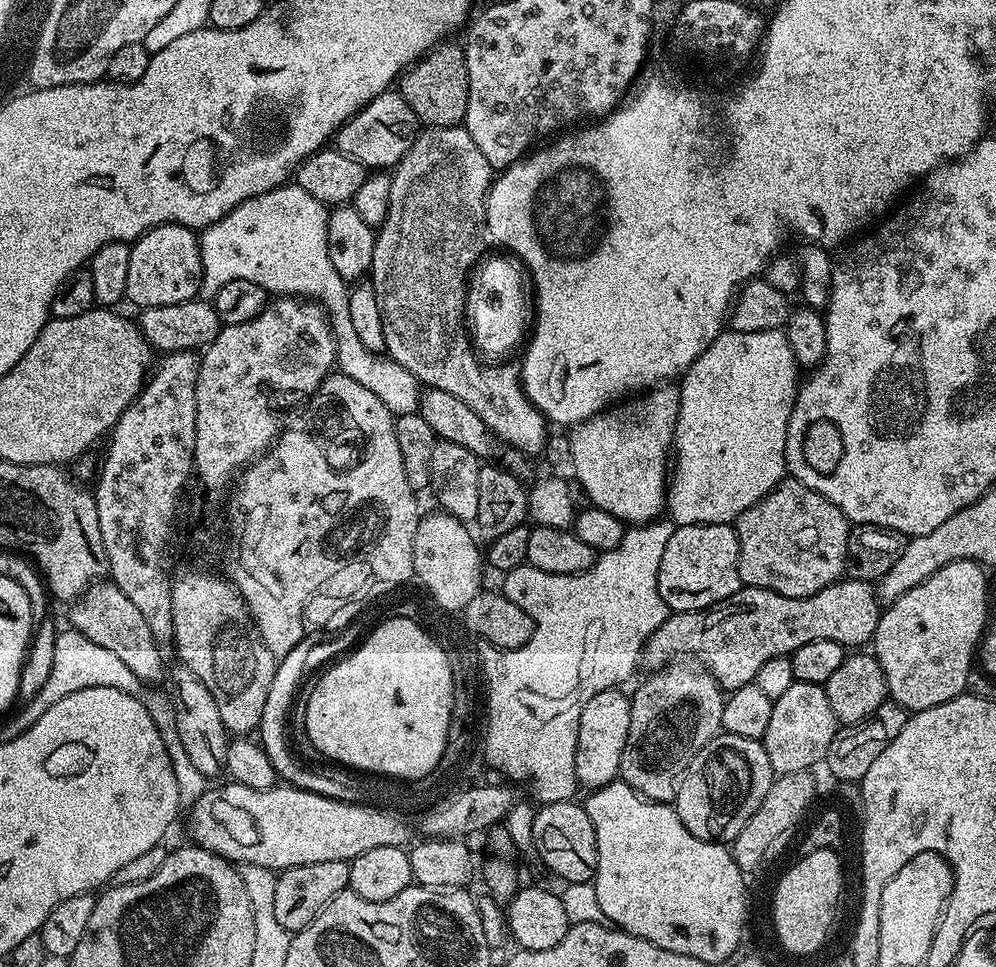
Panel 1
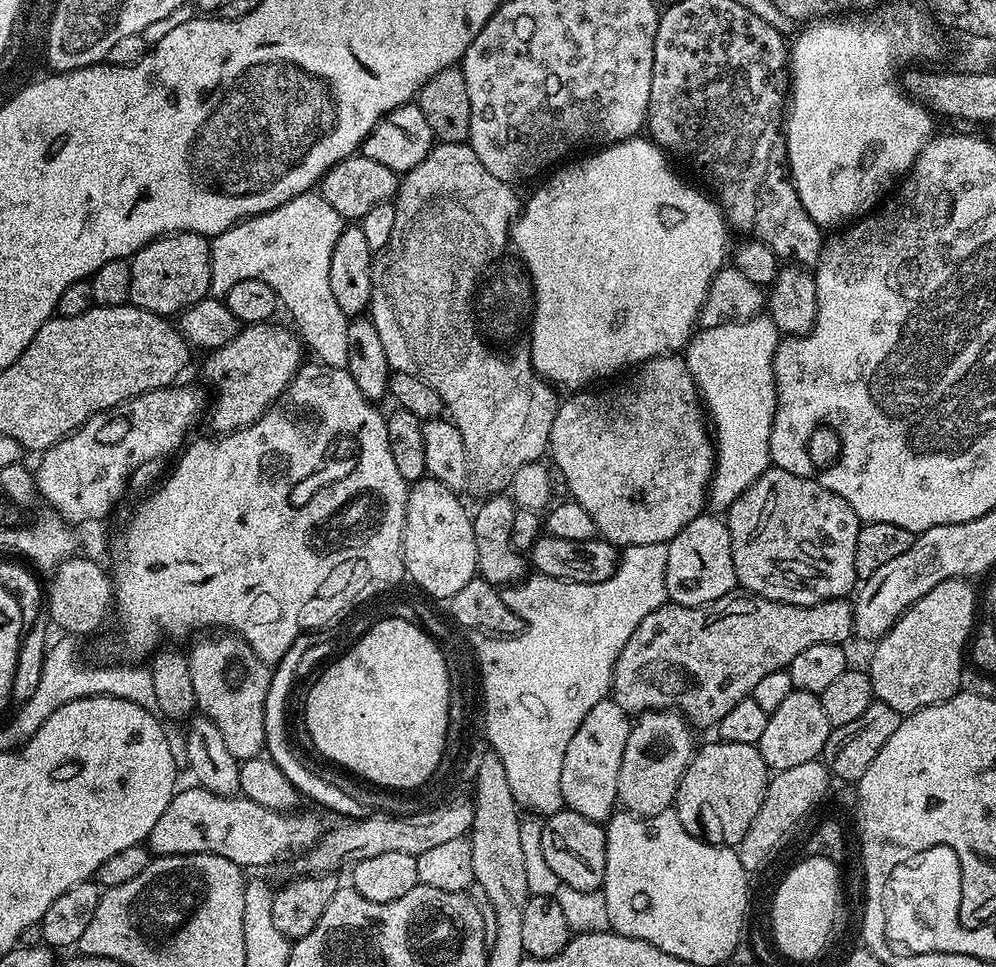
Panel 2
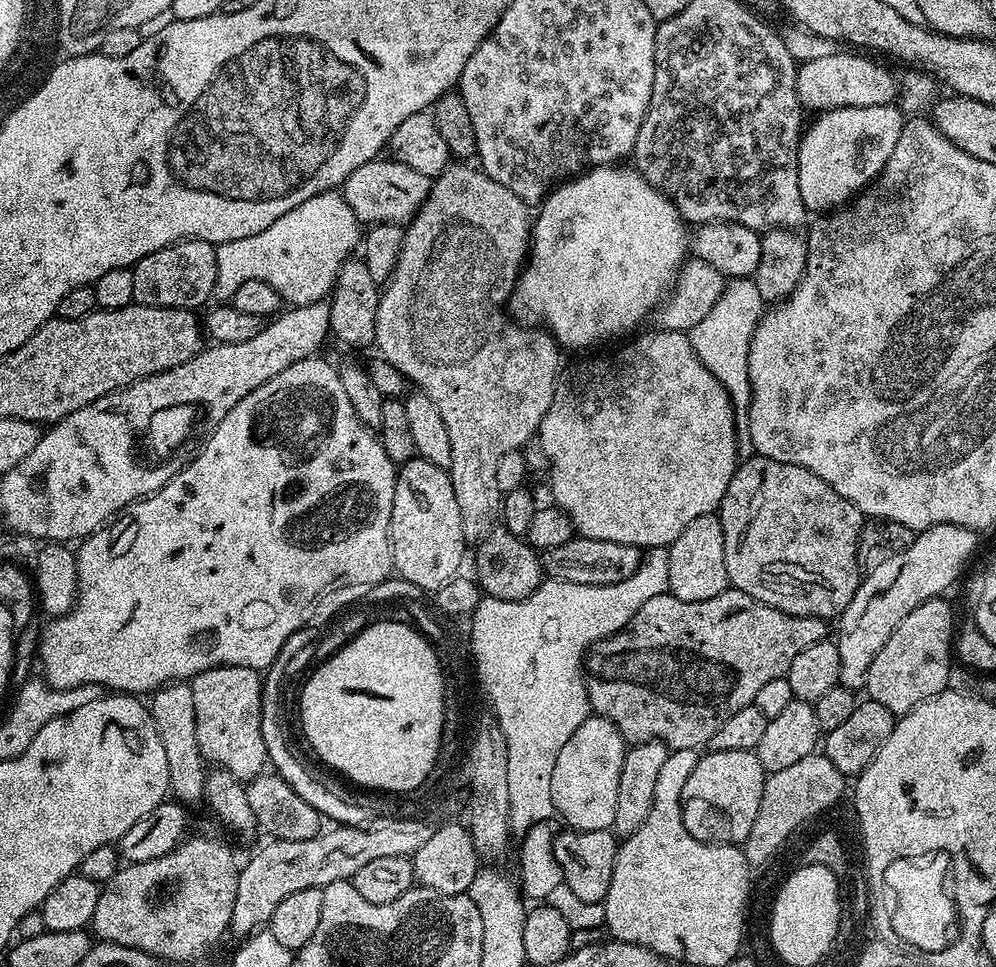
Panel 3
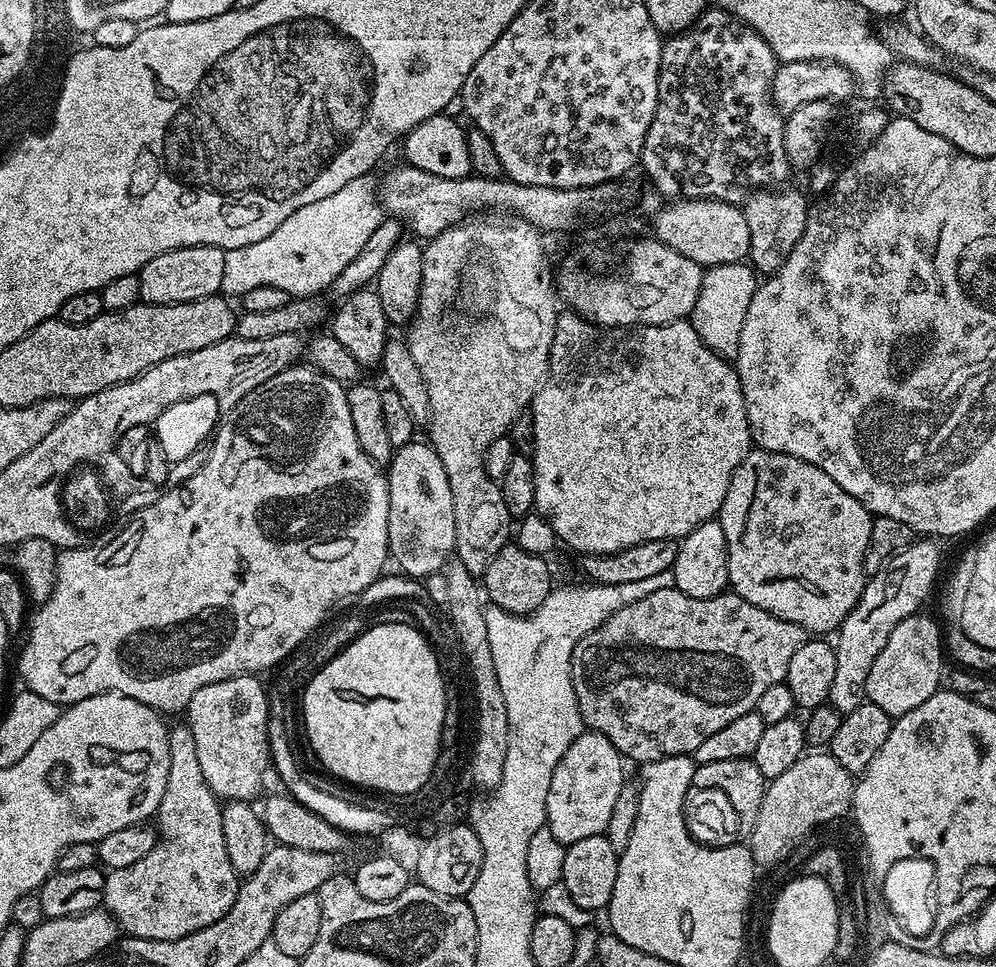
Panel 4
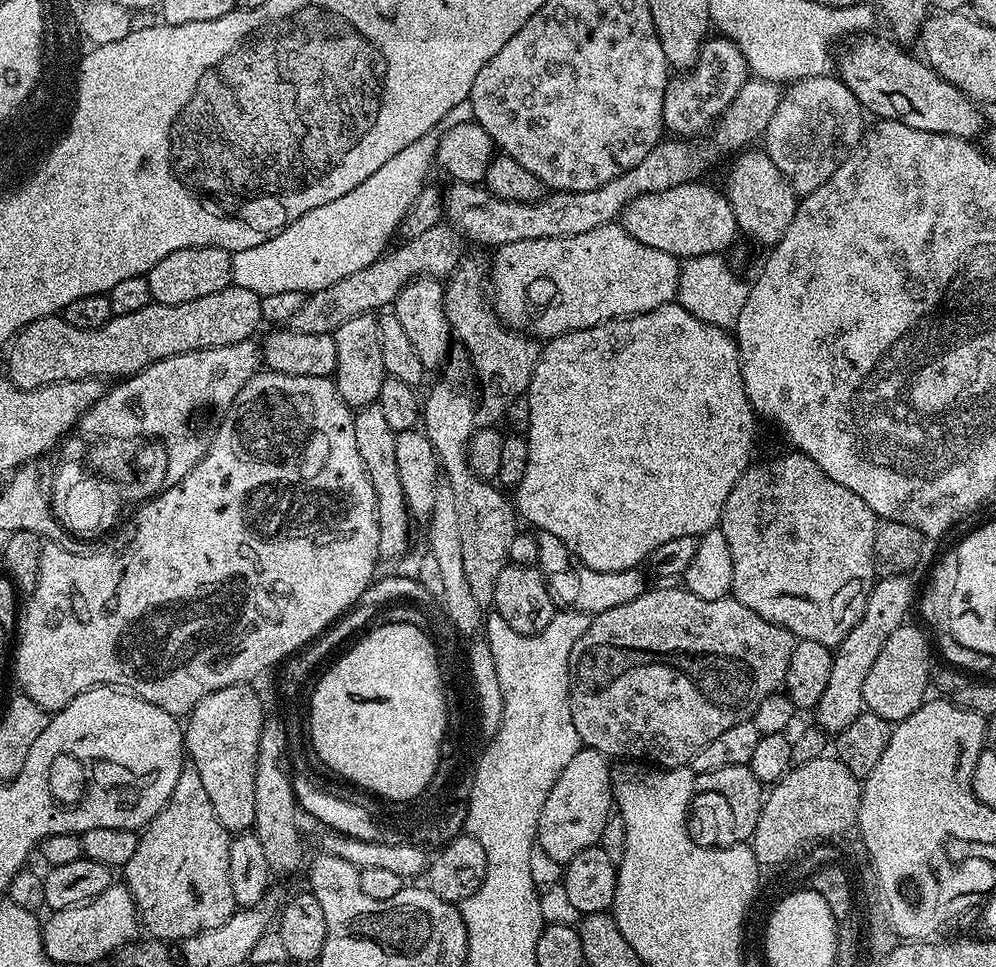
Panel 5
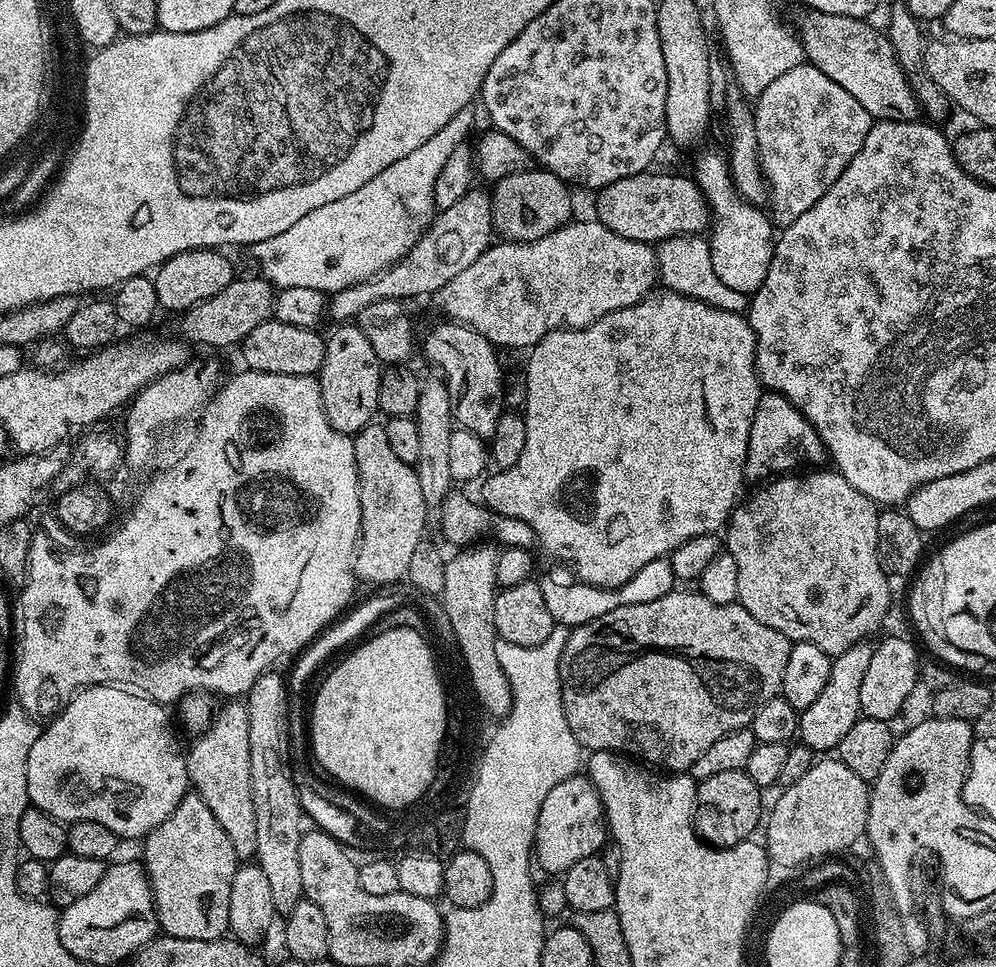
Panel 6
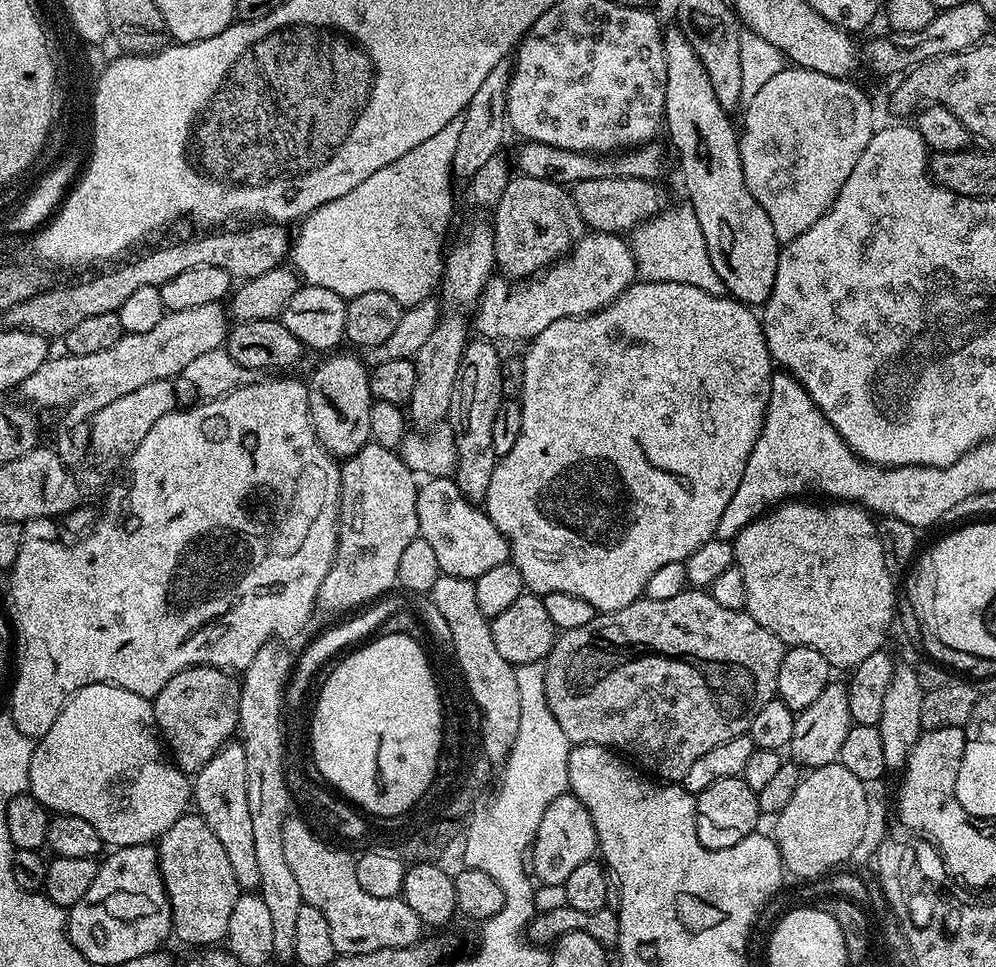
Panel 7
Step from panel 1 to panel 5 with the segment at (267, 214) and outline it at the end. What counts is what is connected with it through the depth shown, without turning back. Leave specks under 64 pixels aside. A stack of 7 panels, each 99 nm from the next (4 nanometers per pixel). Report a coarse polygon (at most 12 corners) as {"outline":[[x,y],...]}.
{"outline":[[410,142],[350,194],[232,253],[232,283],[307,294],[393,243],[436,164]]}

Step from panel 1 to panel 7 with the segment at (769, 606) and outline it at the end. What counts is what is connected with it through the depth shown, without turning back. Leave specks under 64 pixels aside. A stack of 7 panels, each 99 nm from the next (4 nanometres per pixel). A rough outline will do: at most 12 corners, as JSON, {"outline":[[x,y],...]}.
{"outline":[[707,591],[557,635],[574,746],[682,782],[777,699],[786,645]]}

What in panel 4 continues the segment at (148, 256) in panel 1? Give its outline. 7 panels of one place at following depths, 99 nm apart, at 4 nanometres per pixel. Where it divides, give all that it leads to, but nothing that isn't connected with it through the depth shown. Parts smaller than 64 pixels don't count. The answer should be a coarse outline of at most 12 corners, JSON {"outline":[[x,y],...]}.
{"outline":[[225,249],[166,250],[138,273],[145,304],[217,295]]}

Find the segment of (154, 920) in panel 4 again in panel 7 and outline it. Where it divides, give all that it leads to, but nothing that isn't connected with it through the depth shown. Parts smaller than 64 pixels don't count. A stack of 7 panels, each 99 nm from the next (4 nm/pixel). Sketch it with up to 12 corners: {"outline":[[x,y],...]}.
{"outline":[[211,826],[158,841],[175,939],[216,946],[242,889]]}

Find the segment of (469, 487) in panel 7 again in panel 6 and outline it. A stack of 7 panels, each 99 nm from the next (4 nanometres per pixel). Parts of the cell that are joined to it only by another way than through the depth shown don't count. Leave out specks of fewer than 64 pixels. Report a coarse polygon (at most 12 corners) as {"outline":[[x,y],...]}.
{"outline":[[440,322],[424,356],[441,368],[457,425],[491,437],[506,410],[496,345]]}

